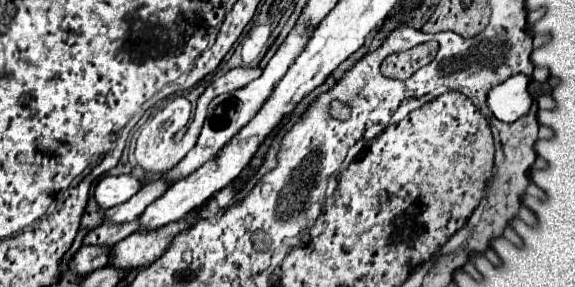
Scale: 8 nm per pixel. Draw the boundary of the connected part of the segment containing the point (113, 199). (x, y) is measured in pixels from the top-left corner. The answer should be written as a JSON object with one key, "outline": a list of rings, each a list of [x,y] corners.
{"outline":[[[132,174],[104,176],[94,190],[94,198],[100,208],[108,210],[112,206],[128,202],[140,188],[142,188],[142,182]]]}

